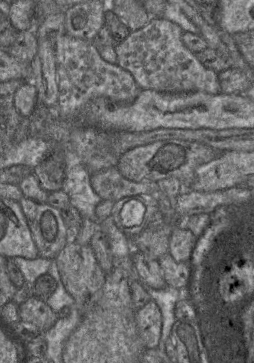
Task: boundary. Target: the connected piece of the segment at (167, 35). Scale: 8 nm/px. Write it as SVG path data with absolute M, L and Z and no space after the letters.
M161 17L153 18L138 31L115 46L117 64L130 72L141 89L164 93L202 91L212 95L221 93L218 73L206 68L182 41L182 28Z

